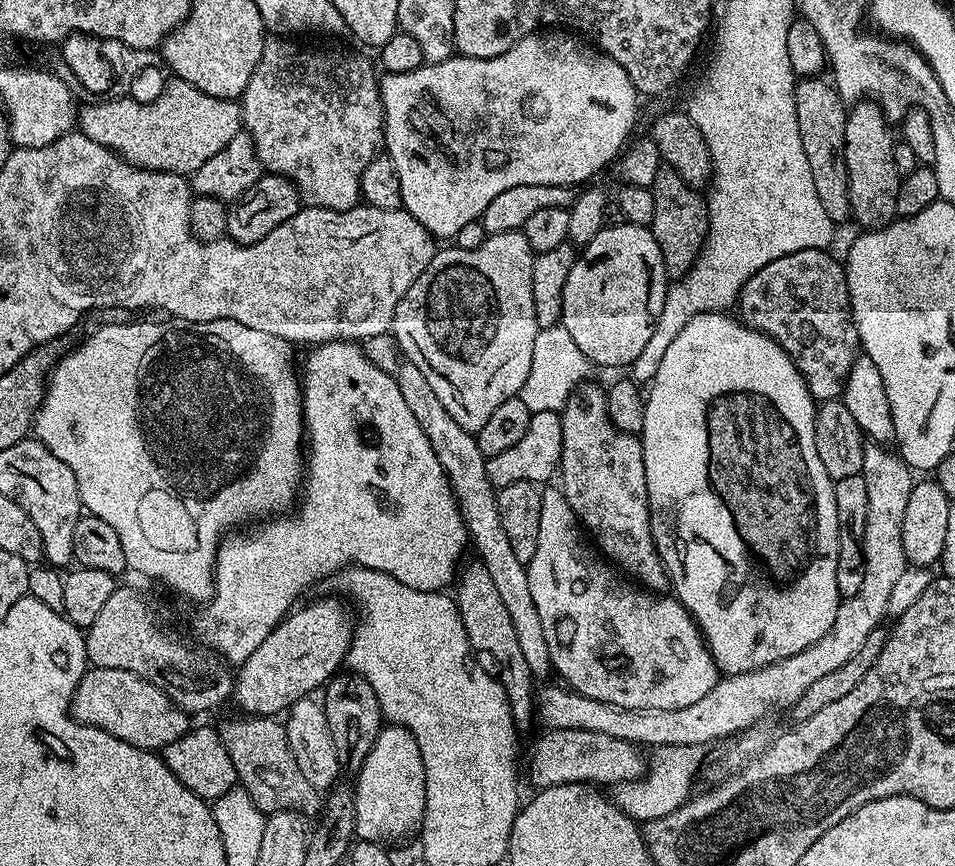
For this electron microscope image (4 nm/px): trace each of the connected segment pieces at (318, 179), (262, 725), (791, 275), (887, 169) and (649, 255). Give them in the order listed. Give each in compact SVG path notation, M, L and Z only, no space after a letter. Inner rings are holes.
M268 38L268 39L265 39L265 42L264 42L264 49L263 49L263 50L262 50L262 58L261 58L261 59L260 59L260 61L259 61L259 62L258 62L258 66L254 66L254 74L250 74L250 82L249 82L249 83L248 83L248 85L247 85L247 86L246 86L246 90L245 90L245 91L244 91L244 95L243 95L243 96L241 96L241 97L240 97L240 99L239 99L239 101L238 101L238 103L239 103L239 105L240 105L240 114L241 114L241 117L242 117L242 128L243 128L243 131L245 131L245 132L248 132L248 133L250 133L250 134L251 134L251 135L252 135L252 140L253 140L253 142L255 142L255 144L256 144L256 157L257 157L257 158L259 158L259 160L260 160L260 167L261 167L261 169L263 169L263 171L264 171L264 172L265 172L265 173L268 173L268 174L271 174L271 175L273 175L273 176L285 176L285 177L286 177L286 178L287 178L287 180L291 180L291 181L292 181L292 183L293 183L293 184L295 184L295 185L296 185L296 189L298 189L298 191L299 191L299 192L300 192L300 195L301 195L301 197L304 197L304 198L306 198L306 200L307 200L307 203L308 203L308 204L309 204L309 205L312 205L312 206L315 206L315 207L317 207L317 208L329 208L329 209L330 209L330 210L338 210L338 211L339 211L339 212L345 212L345 211L346 211L346 210L350 210L350 209L351 209L351 208L355 208L355 207L357 207L357 205L359 205L359 204L360 204L360 203L361 203L361 200L362 200L362 197L361 197L361 195L360 195L360 179L361 179L361 178L362 178L362 172L363 172L363 171L364 171L364 170L366 170L366 166L370 166L370 162L371 162L371 161L372 161L372 160L373 160L373 159L374 159L374 157L375 157L375 156L378 156L378 155L381 155L381 152L382 152L382 149L383 149L383 148L384 148L384 107L383 107L383 106L382 106L382 98L381 98L381 97L380 97L380 80L379 80L379 79L378 79L378 75L377 75L377 76L376 76L376 72L377 72L377 69L376 69L376 68L375 68L375 67L374 67L374 64L373 64L373 68L374 68L374 69L372 69L372 64L371 64L371 62L370 62L370 61L368 61L368 60L367 60L367 58L366 58L366 57L364 57L364 56L359 56L359 54L358 54L358 53L356 53L356 52L323 52L323 50L322 50L322 49L320 49L320 48L303 48L303 46L302 46L302 45L300 45L300 44L295 44L295 43L296 43L296 42L297 42L297 41L296 41L296 40L295 40L295 39L292 39L292 38Z
M236 714L233 720L219 725L218 731L226 746L226 754L230 754L230 762L234 762L239 787L250 794L260 812L271 814L283 810L305 817L315 817L319 813L322 807L321 793L306 782L306 774L302 774L302 769L298 767L298 758L294 758L294 750L290 750L286 730L279 719Z
M811 248L786 254L786 258L774 258L770 266L762 266L762 270L758 270L758 274L754 274L754 278L742 286L738 301L739 319L778 341L802 374L812 399L817 402L837 399L843 393L850 366L862 352L852 317L844 265L830 253L823 248Z
M856 102L848 108L846 118L846 134L844 135L844 161L848 171L848 197L850 198L851 219L857 220L864 230L884 228L897 219L896 203L898 202L898 186L901 176L894 170L894 137L890 129L890 121L883 108L875 102Z
M630 223L608 226L579 249L574 266L570 266L560 319L593 365L627 369L654 335L669 283L651 227Z

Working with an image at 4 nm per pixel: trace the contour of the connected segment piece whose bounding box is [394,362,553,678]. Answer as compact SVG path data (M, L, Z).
M404 362L401 363L400 369L395 369L394 375L398 382L398 390L402 390L402 399L410 409L410 414L414 414L414 419L418 421L418 426L430 438L430 446L434 446L434 454L438 454L438 462L442 462L442 470L448 476L449 482L452 483L452 491L456 494L456 501L460 503L460 513L464 519L464 524L468 528L468 536L471 547L476 547L479 563L486 566L494 586L498 589L498 594L502 597L502 603L506 606L510 618L514 621L514 631L518 637L518 643L522 649L522 654L526 657L526 666L530 666L533 677L540 678L547 672L553 671L550 650L546 646L546 638L542 630L542 614L538 614L538 606L534 606L534 594L530 594L530 578L528 577L527 567L518 562L514 550L510 547L510 538L506 538L506 530L502 530L502 518L498 514L498 502L496 501L497 489L494 487L491 477L490 468L486 463L486 458L478 450L478 442L473 433L466 431L454 418L450 418L450 410L442 406L442 401L438 399L438 394L430 387L430 382L426 382L426 374L418 370L418 366Z

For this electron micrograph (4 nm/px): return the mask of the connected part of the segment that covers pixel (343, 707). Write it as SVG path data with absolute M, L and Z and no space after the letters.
M344 670L324 685L322 695L326 722L330 722L330 734L334 737L334 750L338 753L340 767L345 773L355 774L362 762L366 762L366 754L370 754L370 746L374 746L382 727L378 694L374 694L374 686L370 686L366 678L357 672Z

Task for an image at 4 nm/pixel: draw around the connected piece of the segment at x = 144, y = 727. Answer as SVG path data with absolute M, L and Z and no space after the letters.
M89 667L74 690L70 711L80 724L106 730L106 734L114 734L114 738L122 738L122 742L130 742L130 746L145 748L148 752L162 750L174 738L182 738L190 727L189 713L170 702L158 686L146 682L146 678L138 678L138 674L130 674L130 670Z

